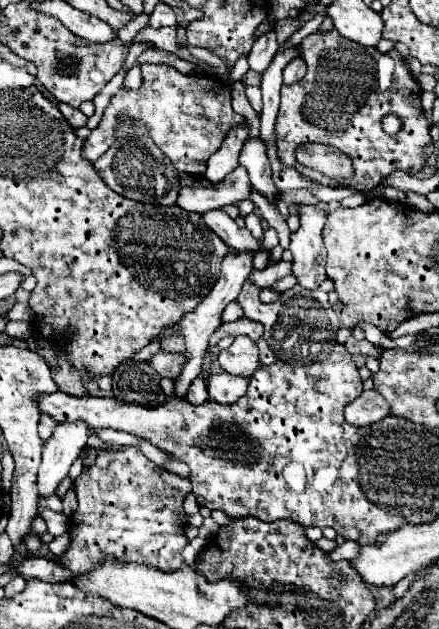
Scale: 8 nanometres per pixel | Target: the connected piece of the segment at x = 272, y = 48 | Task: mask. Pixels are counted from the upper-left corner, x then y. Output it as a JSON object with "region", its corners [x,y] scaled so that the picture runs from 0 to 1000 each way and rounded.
{"region":[[[615,49],[615,52],[601,52],[588,59],[588,65],[579,68],[574,75],[574,84],[565,87],[565,100],[569,100],[569,110],[583,113],[583,116],[601,116],[620,97],[620,91],[629,87],[633,81],[633,65],[629,65],[629,52]]]}

